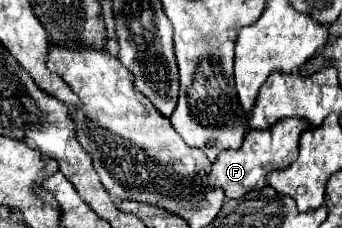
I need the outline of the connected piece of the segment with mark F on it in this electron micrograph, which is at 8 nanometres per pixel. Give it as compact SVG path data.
M287 118L279 124L271 126L269 130L249 130L239 150L221 152L211 166L211 174L203 180L205 186L221 188L225 198L243 198L251 190L259 190L265 186L265 178L273 170L285 170L291 162L295 162L299 155L299 136L309 130L305 120Z

